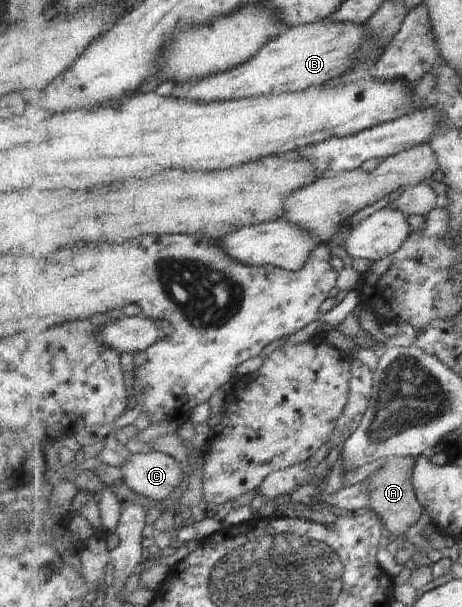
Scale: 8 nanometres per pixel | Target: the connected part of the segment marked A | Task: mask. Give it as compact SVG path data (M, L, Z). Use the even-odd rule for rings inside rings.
M401 456L386 459L376 472L367 477L368 503L366 509L377 513L377 518L393 535L401 538L423 515L423 505L416 496L413 478L416 466L415 456Z

